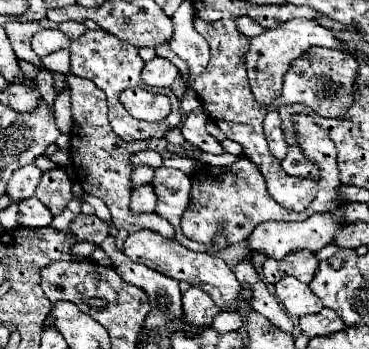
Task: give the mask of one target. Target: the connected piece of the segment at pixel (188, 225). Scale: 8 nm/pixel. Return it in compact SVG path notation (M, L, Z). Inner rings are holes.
M241 156L235 164L231 166L223 166L223 168L203 168L199 166L193 174L191 174L191 206L185 210L183 218L181 218L181 228L183 234L187 234L187 238L201 242L201 244L213 244L217 236L225 236L229 244L233 242L241 242L245 240L251 230L255 230L255 226L267 222L267 220L305 220L315 212L323 212L323 210L335 210L337 204L337 186L339 176L333 172L335 168L331 168L327 174L323 174L323 178L319 180L319 194L317 198L307 206L307 210L303 212L291 212L285 210L283 206L279 206L271 194L267 192L267 184L263 174L257 170L257 166Z

